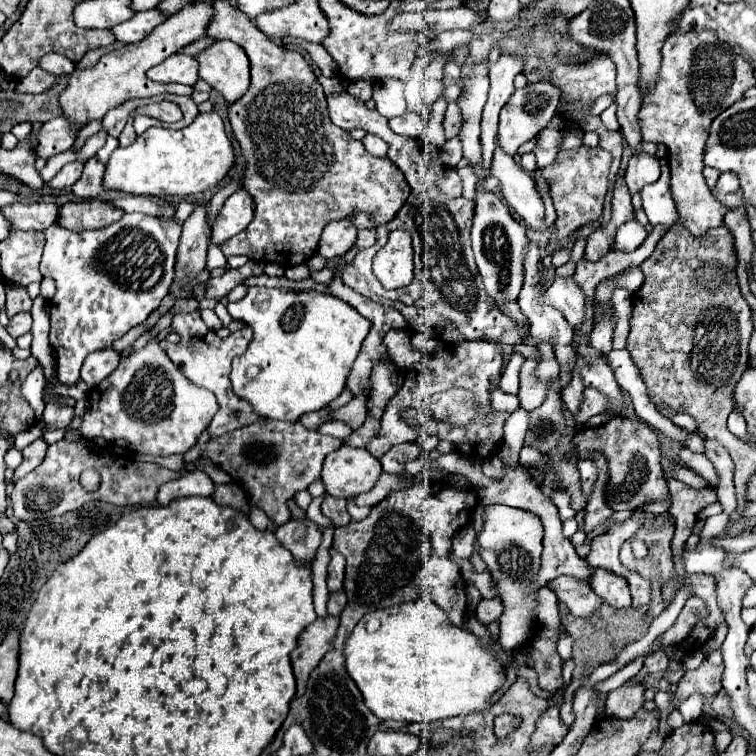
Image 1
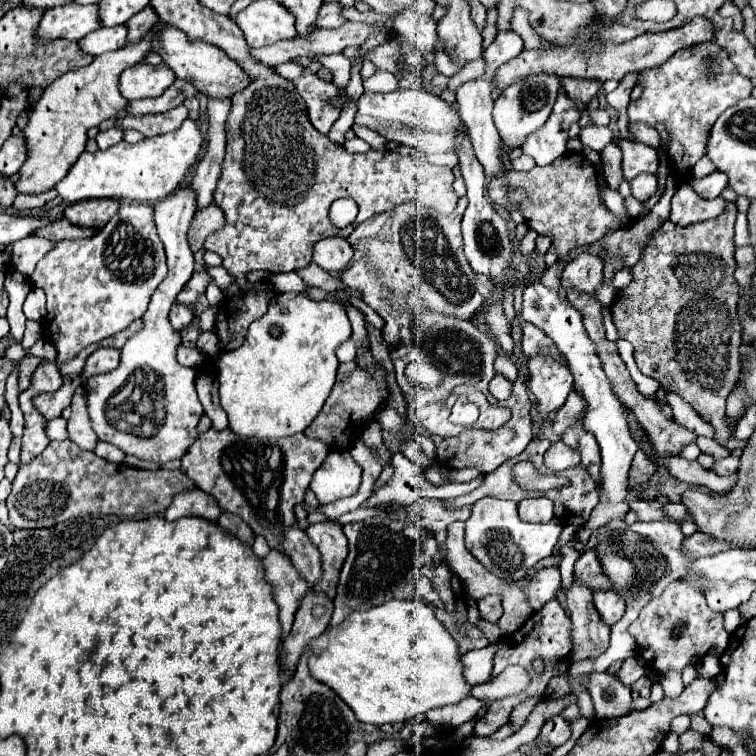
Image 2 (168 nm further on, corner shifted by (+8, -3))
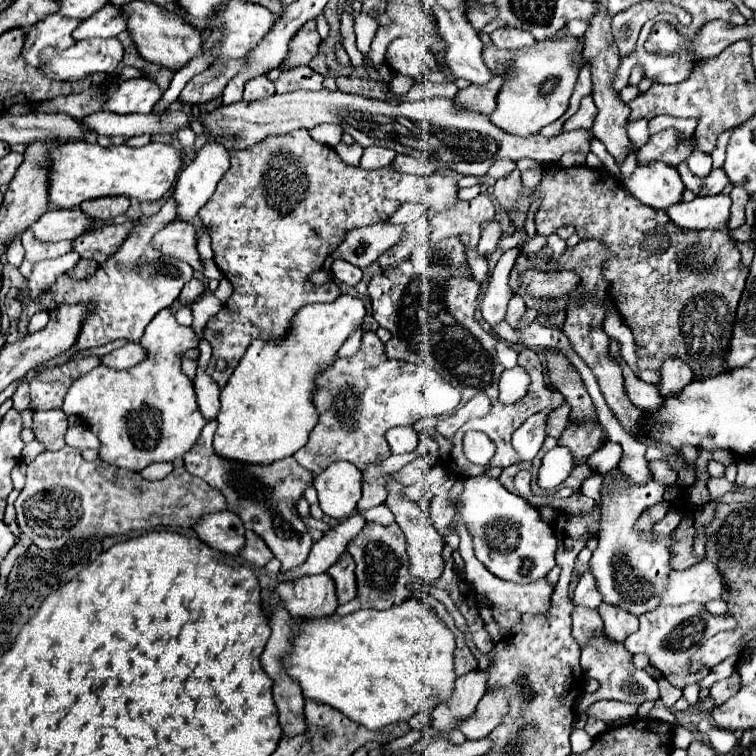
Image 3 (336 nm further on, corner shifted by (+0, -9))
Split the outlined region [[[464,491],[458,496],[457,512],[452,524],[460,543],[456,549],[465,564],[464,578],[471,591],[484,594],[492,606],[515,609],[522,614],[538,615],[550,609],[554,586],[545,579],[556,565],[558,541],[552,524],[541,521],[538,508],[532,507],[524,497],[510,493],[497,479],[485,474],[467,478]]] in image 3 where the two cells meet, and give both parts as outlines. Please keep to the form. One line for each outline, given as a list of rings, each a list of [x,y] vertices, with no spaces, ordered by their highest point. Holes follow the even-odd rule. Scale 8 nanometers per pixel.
[[[485,474],[467,478],[464,491],[458,496],[456,510],[467,526],[475,557],[485,565],[485,568],[495,577],[515,584],[527,584],[537,579],[545,578],[556,565],[558,541],[555,538],[552,524],[541,521],[538,508],[532,507],[524,497],[510,493],[497,479],[491,479]]]
[[[458,511],[455,513],[452,524],[454,524],[456,534],[460,540],[456,550],[459,551],[461,557],[463,557],[465,564],[464,578],[473,593],[484,594],[492,606],[515,609],[522,614],[538,615],[546,613],[546,611],[550,609],[551,595],[553,595],[554,586],[551,585],[547,579],[541,578],[527,584],[515,584],[495,577],[495,575],[490,573],[487,568],[485,568],[485,565],[475,557],[471,534],[469,534],[465,521],[463,521],[462,516],[459,516]]]

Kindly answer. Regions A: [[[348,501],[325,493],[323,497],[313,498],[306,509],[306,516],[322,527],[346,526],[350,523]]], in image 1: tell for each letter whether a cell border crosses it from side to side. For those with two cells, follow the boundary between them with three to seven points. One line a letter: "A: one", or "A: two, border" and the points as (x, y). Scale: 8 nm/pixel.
A: two, border (322, 497), (320, 511), (332, 525)

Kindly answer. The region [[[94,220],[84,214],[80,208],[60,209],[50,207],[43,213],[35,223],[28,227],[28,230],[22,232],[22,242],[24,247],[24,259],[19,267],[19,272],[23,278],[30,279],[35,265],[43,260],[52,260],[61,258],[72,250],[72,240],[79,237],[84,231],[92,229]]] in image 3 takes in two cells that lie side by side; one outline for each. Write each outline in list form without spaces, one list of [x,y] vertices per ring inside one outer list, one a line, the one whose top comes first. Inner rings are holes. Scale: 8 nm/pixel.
[[[50,207],[35,223],[28,227],[39,242],[74,240],[84,231],[92,229],[94,220],[80,208],[60,209]]]
[[[32,231],[22,232],[22,242],[24,247],[24,259],[19,267],[19,272],[23,278],[30,279],[35,265],[43,260],[52,260],[61,258],[72,250],[72,240],[60,242],[39,242],[32,235]]]

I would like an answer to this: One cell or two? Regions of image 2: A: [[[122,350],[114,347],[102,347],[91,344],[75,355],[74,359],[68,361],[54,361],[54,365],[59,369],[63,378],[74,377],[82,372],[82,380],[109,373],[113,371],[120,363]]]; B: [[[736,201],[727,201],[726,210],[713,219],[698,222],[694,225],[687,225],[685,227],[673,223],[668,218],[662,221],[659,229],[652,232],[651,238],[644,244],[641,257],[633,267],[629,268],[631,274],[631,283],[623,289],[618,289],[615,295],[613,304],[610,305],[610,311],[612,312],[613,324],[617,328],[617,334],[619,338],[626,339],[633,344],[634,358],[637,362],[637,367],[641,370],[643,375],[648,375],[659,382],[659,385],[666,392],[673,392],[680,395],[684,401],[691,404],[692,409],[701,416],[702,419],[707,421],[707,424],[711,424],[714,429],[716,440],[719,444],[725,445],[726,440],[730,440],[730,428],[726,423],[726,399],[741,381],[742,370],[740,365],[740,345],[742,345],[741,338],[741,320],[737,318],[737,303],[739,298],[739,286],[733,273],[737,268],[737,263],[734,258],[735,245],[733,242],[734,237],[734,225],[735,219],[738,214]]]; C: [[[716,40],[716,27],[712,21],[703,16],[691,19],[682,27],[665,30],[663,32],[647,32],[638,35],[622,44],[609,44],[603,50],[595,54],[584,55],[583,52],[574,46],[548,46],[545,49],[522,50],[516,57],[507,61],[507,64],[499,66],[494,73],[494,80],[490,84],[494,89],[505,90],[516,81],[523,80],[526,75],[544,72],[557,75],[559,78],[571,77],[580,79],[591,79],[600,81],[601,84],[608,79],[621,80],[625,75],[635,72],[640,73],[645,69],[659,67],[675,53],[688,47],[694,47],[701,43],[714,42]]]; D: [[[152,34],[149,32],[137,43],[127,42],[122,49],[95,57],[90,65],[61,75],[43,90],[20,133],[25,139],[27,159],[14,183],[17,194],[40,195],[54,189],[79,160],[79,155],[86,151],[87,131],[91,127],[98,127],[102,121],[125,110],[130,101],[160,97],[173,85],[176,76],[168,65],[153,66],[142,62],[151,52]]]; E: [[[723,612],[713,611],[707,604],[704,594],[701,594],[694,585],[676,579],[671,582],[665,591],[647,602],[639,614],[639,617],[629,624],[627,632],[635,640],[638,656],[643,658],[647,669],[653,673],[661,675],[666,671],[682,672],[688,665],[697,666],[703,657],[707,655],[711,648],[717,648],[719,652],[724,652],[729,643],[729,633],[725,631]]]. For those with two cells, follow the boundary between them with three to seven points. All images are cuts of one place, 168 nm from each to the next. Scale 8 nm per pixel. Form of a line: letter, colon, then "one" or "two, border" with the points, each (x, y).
A: two, border (97, 345), (85, 360), (82, 371)
B: one
C: one
D: two, border (141, 62), (129, 66), (118, 78), (118, 90), (128, 102)
E: one

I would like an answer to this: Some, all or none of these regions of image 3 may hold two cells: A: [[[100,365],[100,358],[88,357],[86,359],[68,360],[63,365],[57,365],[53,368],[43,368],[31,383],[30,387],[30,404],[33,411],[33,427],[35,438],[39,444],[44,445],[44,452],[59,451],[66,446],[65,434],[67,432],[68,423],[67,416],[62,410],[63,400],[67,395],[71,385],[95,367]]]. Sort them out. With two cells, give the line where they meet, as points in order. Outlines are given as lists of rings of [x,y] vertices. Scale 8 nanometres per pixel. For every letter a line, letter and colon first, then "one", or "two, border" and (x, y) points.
A: two, border (61, 409), (52, 408), (33, 411)

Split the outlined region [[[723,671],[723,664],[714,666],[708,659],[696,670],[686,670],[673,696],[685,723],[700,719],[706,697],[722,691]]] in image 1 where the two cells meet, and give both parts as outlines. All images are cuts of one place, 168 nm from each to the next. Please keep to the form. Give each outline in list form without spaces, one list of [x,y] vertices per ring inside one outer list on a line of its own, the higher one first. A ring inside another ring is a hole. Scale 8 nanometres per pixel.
[[[708,659],[696,670],[686,670],[674,692],[674,701],[678,706],[692,694],[702,694],[703,697],[717,695],[722,691],[723,664],[713,665]]]
[[[692,694],[691,697],[687,698],[684,702],[681,702],[677,706],[679,712],[686,722],[694,722],[700,719],[703,715],[703,706],[705,706],[706,697],[702,694]]]

